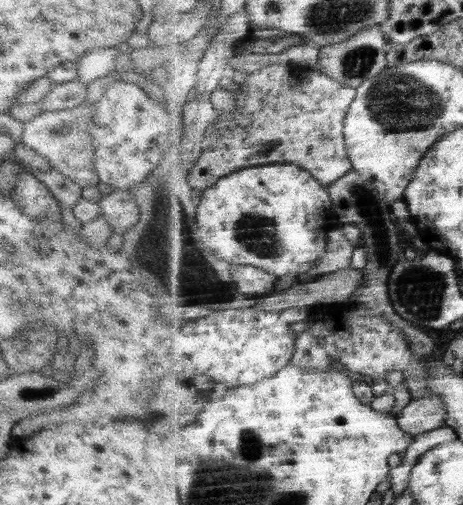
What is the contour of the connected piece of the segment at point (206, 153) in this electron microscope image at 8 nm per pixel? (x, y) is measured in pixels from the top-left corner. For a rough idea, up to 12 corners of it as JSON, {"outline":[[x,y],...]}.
{"outline":[[318,69],[252,73],[188,172],[289,163],[324,188],[354,168],[357,89]]}

